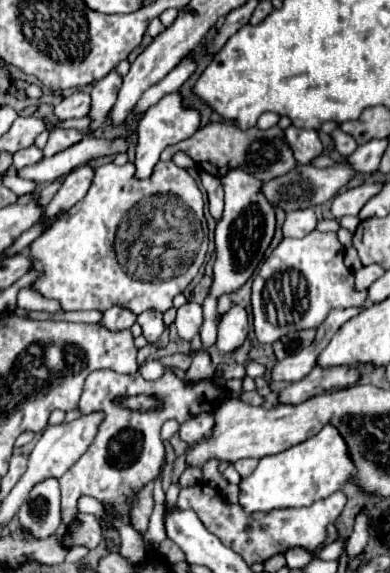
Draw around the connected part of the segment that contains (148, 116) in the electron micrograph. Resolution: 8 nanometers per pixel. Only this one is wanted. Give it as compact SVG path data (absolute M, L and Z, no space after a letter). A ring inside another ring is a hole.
M172 92L164 96L158 104L154 104L150 110L140 120L138 126L138 144L136 144L136 178L148 178L154 172L154 166L160 160L160 154L164 152L166 146L178 144L186 138L190 138L200 124L200 114L194 108L184 108L182 106L182 96L178 92Z

